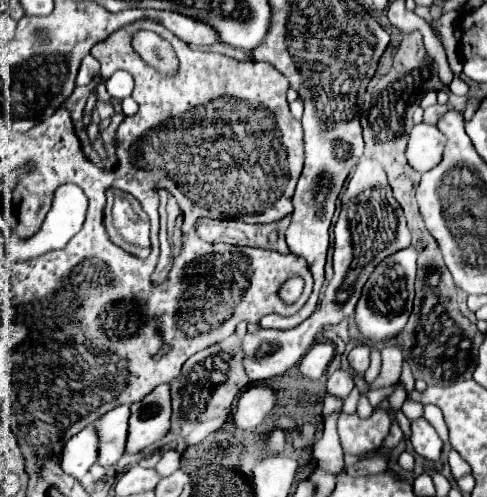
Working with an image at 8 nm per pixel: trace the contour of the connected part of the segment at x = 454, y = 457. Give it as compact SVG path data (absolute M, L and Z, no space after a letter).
M452 450L452 452L450 452L448 462L450 462L450 468L452 468L452 476L454 476L456 480L458 480L458 478L462 478L464 474L470 474L470 466L460 458L460 454L458 454L456 450Z

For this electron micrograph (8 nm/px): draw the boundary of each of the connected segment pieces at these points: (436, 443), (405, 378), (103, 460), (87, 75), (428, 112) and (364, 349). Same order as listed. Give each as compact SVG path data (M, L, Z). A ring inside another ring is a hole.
M424 418L412 422L412 446L414 452L424 456L426 460L436 462L442 454L442 440L436 436L436 430Z
M404 360L403 367L402 367L402 374L400 376L400 380L404 383L405 389L408 394L413 390L415 390L415 385L414 385L415 378L409 366L410 365L408 364L408 362Z
M118 406L94 422L100 436L100 454L98 454L100 466L110 468L122 458L128 438L128 416L130 408Z
M88 54L88 56L82 60L82 66L80 66L76 84L78 84L78 86L86 86L86 84L98 74L98 70L100 70L100 62L98 62L92 54Z
M440 104L426 108L426 110L424 110L424 122L436 124L436 122L440 120L440 116L442 116L446 110L448 110L448 106L440 106Z
M360 344L360 346L354 346L348 354L348 362L350 362L350 368L356 370L356 372L366 372L368 364L370 364L370 348L366 344Z

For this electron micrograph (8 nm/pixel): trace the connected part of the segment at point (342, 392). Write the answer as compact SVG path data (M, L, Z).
M338 368L338 370L328 378L328 384L326 384L328 392L330 392L332 396L336 396L336 398L342 398L342 400L350 394L352 386L354 386L354 374L352 374L350 370L344 370L344 368Z

